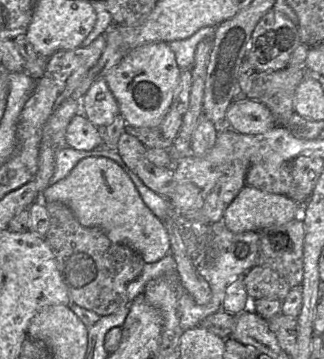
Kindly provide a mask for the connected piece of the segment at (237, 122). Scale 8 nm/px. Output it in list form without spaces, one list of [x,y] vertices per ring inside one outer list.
[[[249,98],[229,106],[226,122],[236,132],[249,135],[264,133],[275,126],[269,108],[261,101]]]

